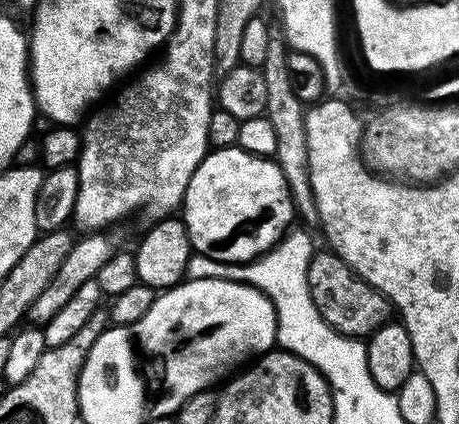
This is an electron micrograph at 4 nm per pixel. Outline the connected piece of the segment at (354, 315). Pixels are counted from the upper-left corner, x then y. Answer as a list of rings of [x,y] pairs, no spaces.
[[[330,250],[316,251],[308,260],[307,285],[321,318],[334,332],[339,332],[342,336],[370,338],[378,328],[392,319],[391,301],[372,284],[361,279],[344,260],[340,260]]]

